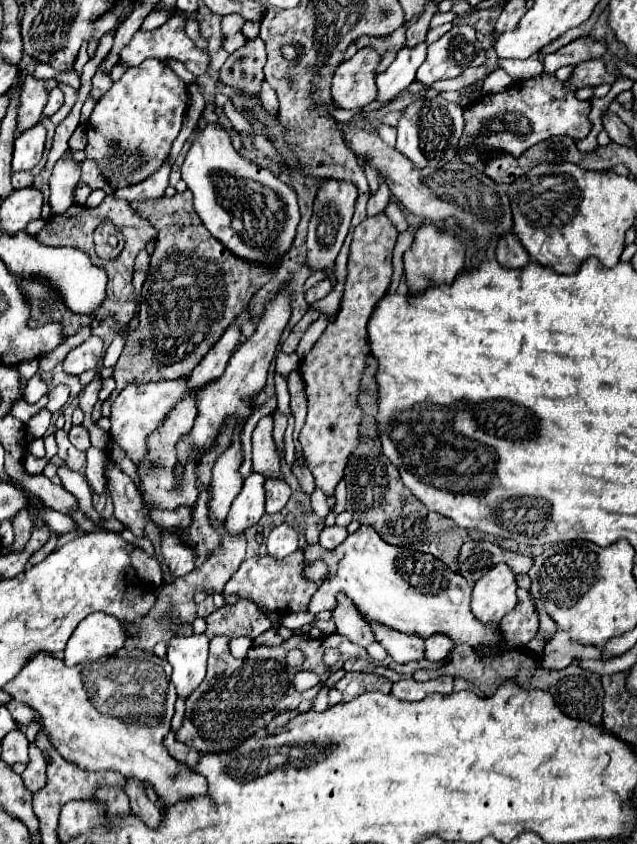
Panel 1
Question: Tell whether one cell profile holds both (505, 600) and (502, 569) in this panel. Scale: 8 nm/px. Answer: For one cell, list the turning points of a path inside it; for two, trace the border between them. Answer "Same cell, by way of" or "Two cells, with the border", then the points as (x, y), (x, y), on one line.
Same cell, by way of (497, 598)

